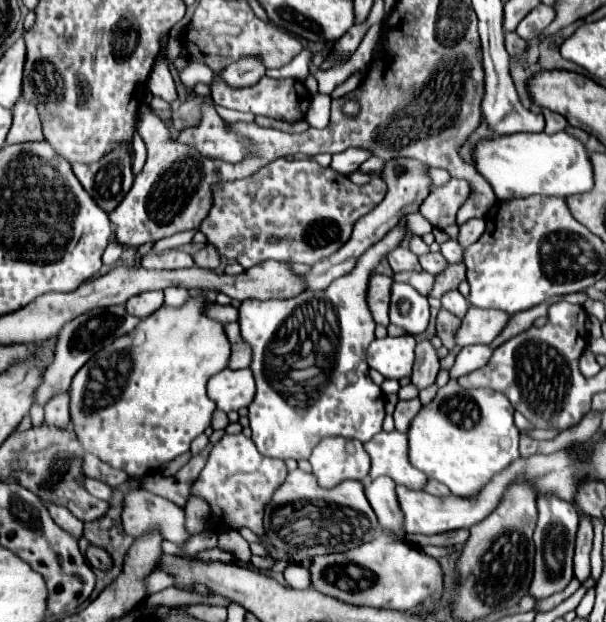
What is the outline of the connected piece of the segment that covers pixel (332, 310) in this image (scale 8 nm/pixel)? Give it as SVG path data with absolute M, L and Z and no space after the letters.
M407 217L399 219L395 229L387 231L379 243L371 245L363 257L355 263L355 269L349 275L335 279L325 291L305 291L293 299L285 301L243 301L239 309L239 325L243 339L253 347L251 371L255 375L257 393L249 405L249 421L253 431L253 441L261 455L277 459L309 459L311 449L323 437L347 437L369 441L375 433L381 431L385 417L385 403L379 385L369 377L369 367L365 359L367 345L375 339L375 321L367 309L367 277L381 263L381 259L397 249L401 241L409 235Z

